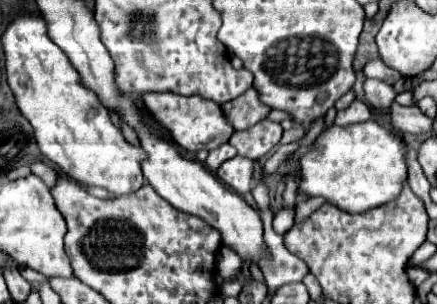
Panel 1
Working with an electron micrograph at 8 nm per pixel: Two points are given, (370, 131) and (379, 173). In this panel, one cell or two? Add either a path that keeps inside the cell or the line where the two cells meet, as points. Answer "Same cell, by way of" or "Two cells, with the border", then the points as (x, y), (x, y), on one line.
Same cell, by way of (380, 151)

